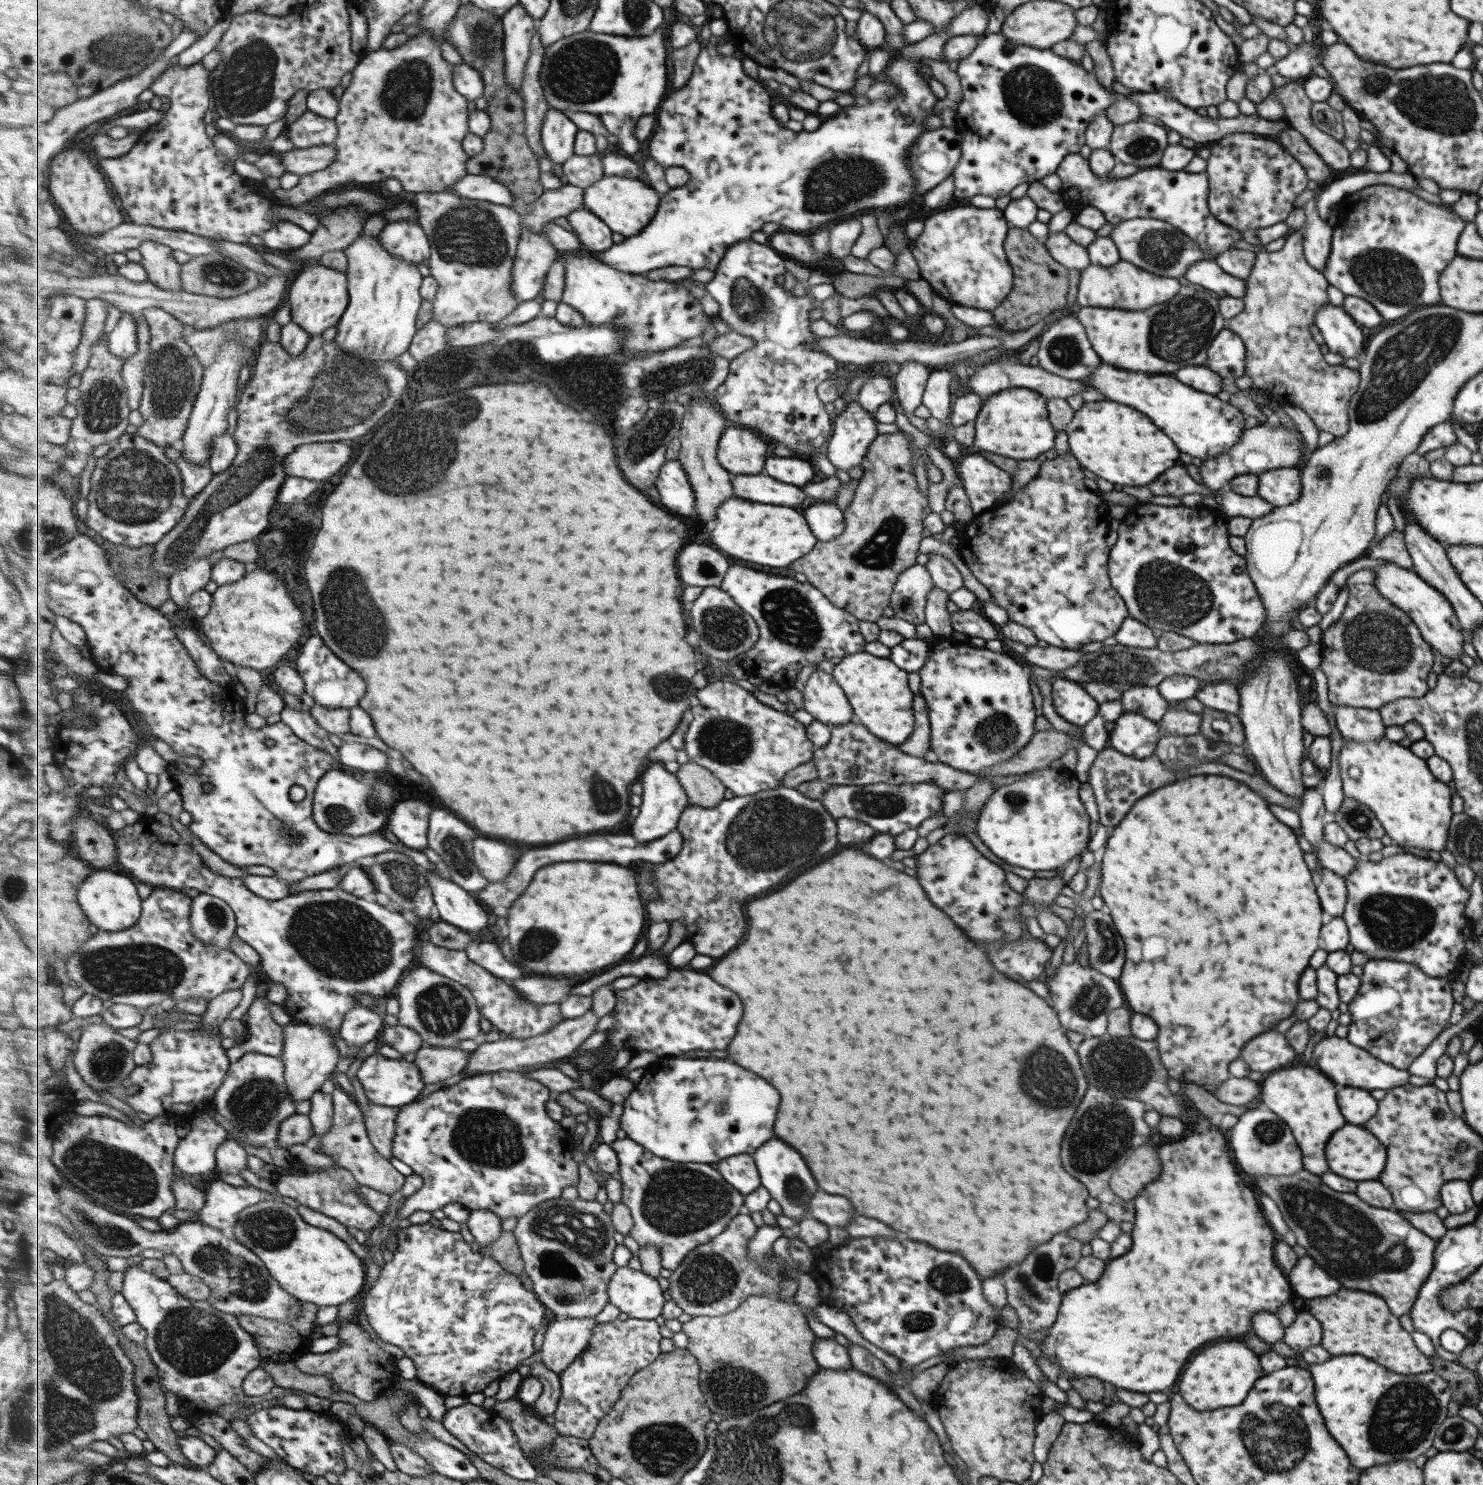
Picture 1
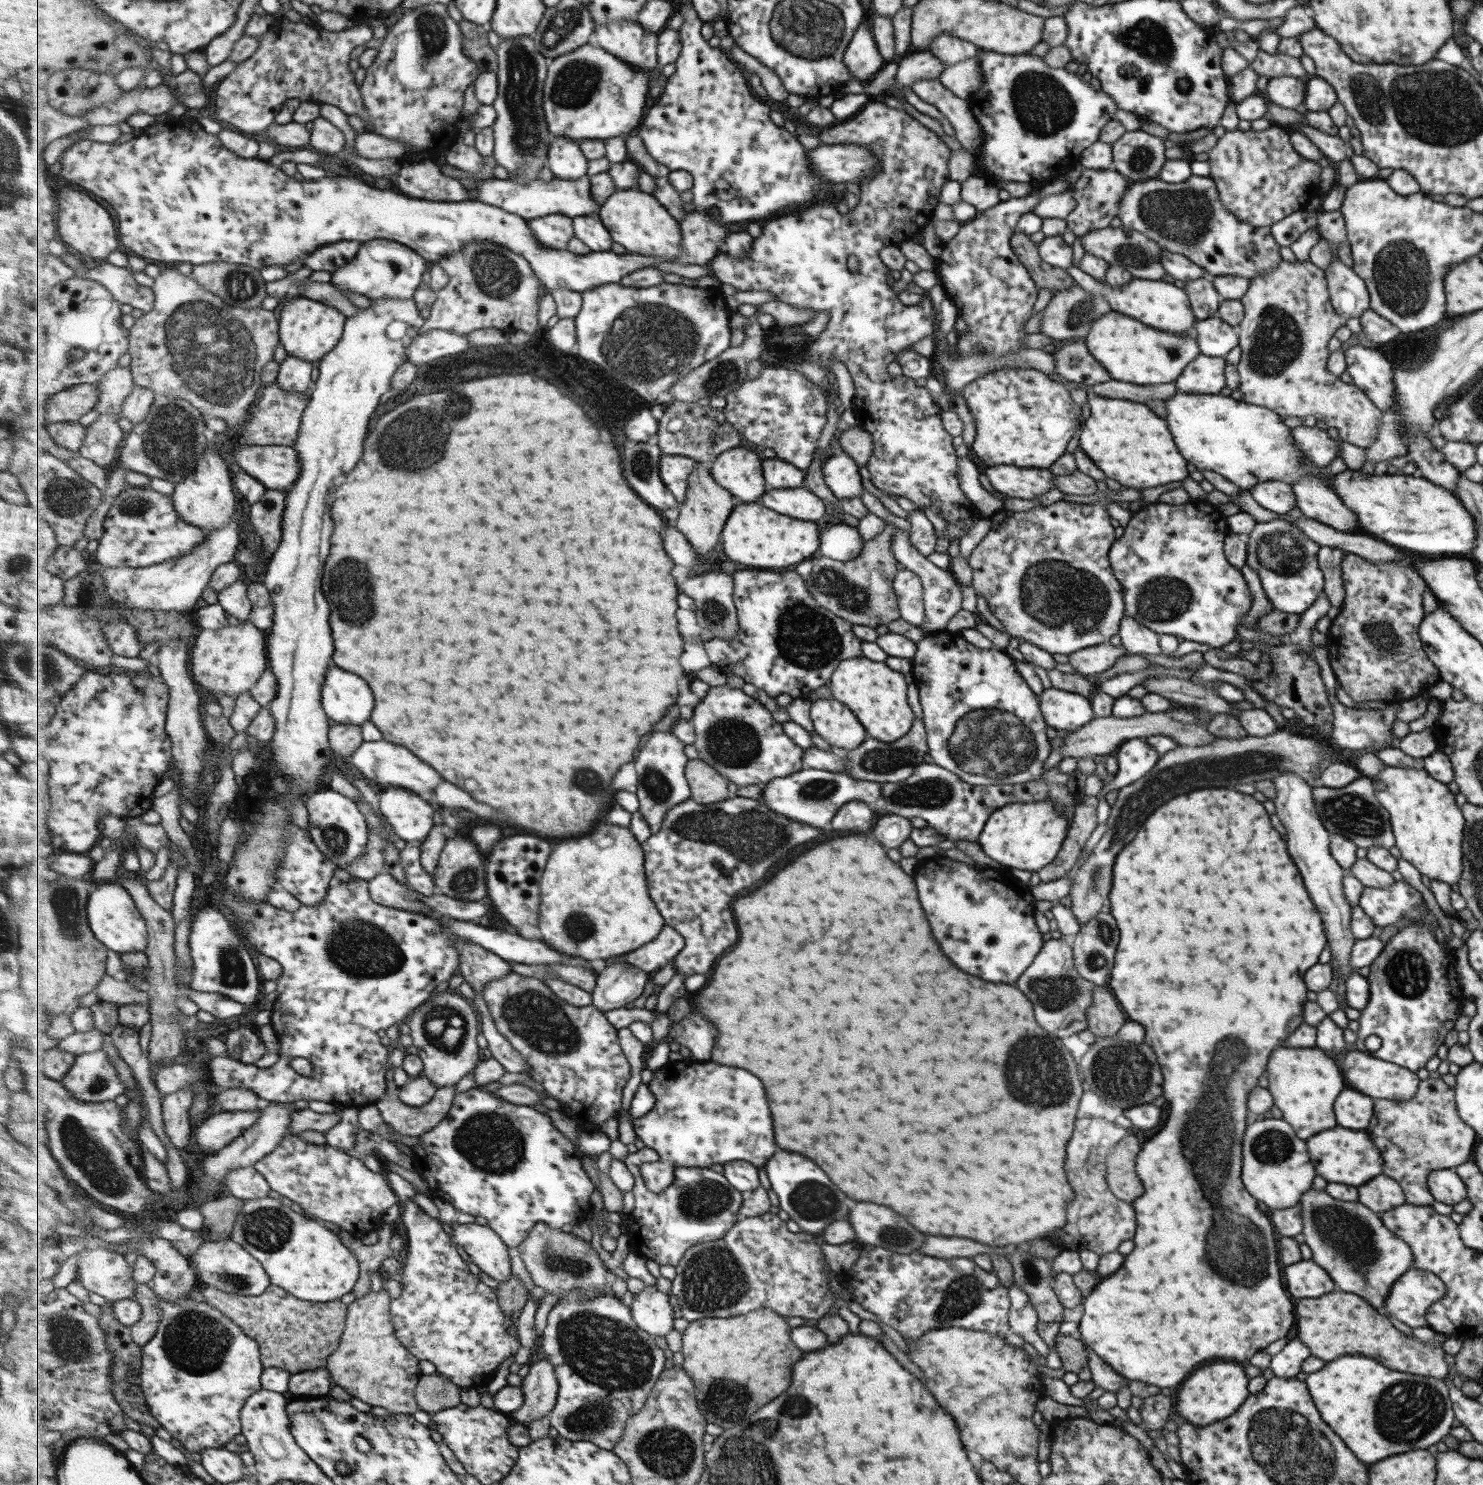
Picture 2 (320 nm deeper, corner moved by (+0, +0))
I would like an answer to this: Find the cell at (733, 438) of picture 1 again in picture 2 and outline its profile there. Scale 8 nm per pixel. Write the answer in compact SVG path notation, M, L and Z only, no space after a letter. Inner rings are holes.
M747 447L726 450L710 465L714 479L743 502L757 502L767 492L761 458Z

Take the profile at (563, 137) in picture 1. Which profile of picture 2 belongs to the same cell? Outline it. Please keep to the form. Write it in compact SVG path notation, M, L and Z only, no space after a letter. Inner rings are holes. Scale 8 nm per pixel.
M566 136L553 137L546 161L555 177L571 181L588 174L590 160L578 143Z

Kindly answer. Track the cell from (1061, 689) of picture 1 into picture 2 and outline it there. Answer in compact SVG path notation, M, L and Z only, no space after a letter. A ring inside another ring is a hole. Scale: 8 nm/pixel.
M1046 685L1037 698L1045 725L1055 731L1075 730L1094 718L1090 700L1086 697Z

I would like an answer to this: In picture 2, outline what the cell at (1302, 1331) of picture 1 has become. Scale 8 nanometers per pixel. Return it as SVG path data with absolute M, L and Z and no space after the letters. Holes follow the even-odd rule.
M1291 1340L1270 1358L1268 1367L1277 1378L1291 1378L1299 1372L1301 1362L1309 1356L1307 1348L1299 1340Z

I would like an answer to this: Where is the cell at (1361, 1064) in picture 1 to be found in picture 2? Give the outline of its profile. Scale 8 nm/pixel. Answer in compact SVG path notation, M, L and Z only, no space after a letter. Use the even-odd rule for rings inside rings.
M1357 1050L1348 1051L1343 1056L1343 1060L1339 1061L1339 1070L1343 1072L1345 1080L1353 1084L1351 1088L1355 1088L1357 1092L1363 1092L1369 1098L1403 1102L1415 1096L1420 1081L1415 1073L1406 1068L1387 1062L1386 1060L1379 1060L1379 1058Z

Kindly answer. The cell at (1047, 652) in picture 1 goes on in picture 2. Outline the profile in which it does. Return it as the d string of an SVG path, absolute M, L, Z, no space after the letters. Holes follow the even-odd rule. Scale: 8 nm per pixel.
M1109 642L1080 648L1067 654L1069 666L1072 666L1079 675L1090 678L1107 670L1120 656L1126 654L1123 645L1112 646Z

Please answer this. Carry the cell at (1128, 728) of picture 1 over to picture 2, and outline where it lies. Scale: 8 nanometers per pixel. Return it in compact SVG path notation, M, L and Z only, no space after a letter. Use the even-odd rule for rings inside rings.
M1132 738L1123 742L1113 752L1117 760L1118 769L1113 779L1107 784L1111 788L1123 788L1143 775L1154 766L1159 754L1147 745L1144 739Z

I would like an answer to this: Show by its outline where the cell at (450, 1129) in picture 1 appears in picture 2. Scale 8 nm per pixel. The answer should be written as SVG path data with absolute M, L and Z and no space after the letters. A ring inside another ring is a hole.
M477 1085L473 1089L457 1093L451 1110L447 1116L435 1128L424 1132L419 1136L421 1147L413 1146L413 1163L416 1173L424 1179L432 1197L441 1197L447 1202L451 1202L457 1208L457 1211L466 1213L467 1215L482 1216L488 1220L488 1226L495 1230L499 1237L503 1239L503 1243L507 1247L519 1247L529 1237L529 1233L533 1231L536 1224L545 1223L549 1224L551 1228L561 1230L567 1224L579 1224L591 1214L591 1196L595 1192L595 1184L589 1178L589 1174L583 1168L582 1156L577 1150L576 1144L564 1132L561 1132L555 1125L554 1121L548 1113L538 1112L531 1105L513 1104L508 1100L499 1098L493 1092L485 1092L479 1089Z

